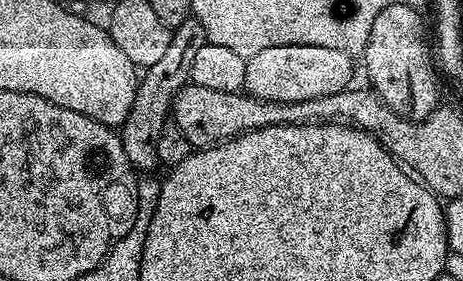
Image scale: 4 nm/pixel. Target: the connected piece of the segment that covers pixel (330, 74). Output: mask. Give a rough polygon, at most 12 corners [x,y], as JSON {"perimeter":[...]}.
{"perimeter":[[328,46],[249,57],[245,95],[295,104],[351,87],[355,57]]}

